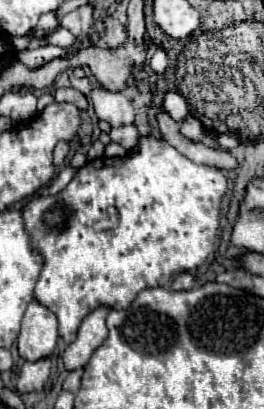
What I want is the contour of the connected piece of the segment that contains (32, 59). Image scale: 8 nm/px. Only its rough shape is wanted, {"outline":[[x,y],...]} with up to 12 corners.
{"outline":[[61,47],[25,49],[17,59],[29,69],[63,55]]}

